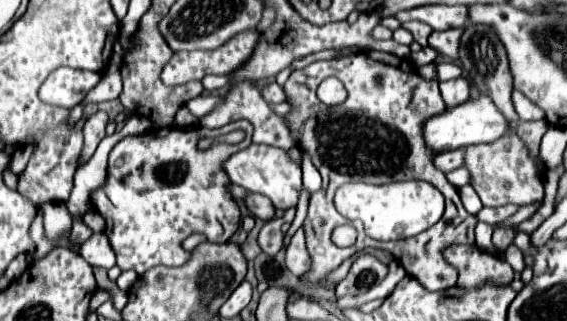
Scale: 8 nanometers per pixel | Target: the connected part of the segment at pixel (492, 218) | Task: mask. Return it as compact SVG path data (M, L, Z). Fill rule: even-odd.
M503 205L503 207L495 207L495 209L489 209L489 207L483 207L479 213L477 213L477 219L479 221L485 221L489 225L495 225L495 223L501 223L505 221L507 217L511 217L513 213L517 213L519 207L515 205Z

